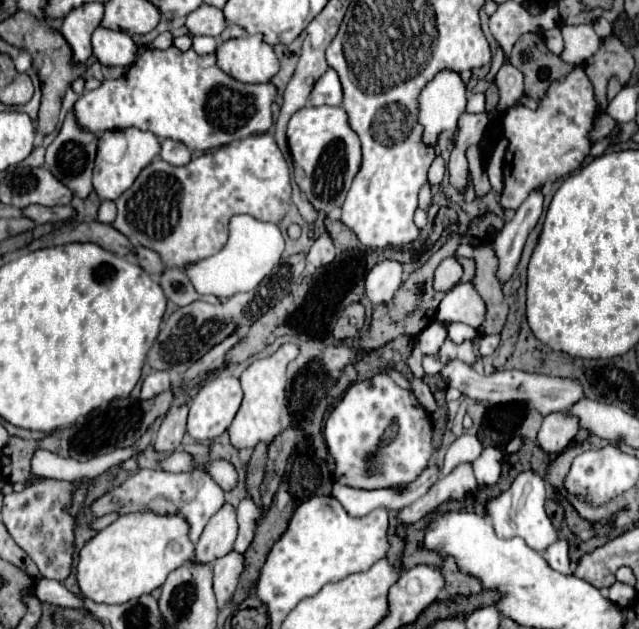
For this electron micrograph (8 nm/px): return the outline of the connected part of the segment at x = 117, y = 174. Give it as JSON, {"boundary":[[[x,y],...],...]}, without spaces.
{"boundary":[[[135,127],[121,131],[105,131],[99,139],[99,149],[95,157],[95,173],[93,173],[93,189],[99,199],[115,201],[123,191],[131,187],[141,169],[145,169],[157,155],[161,153],[159,139],[151,131],[141,131]]]}

